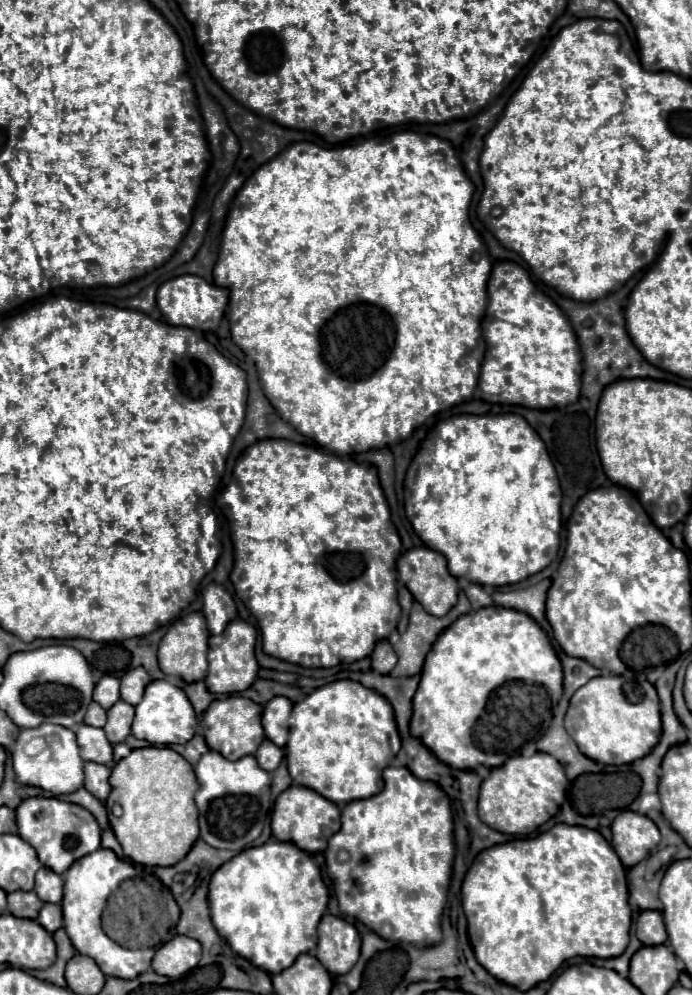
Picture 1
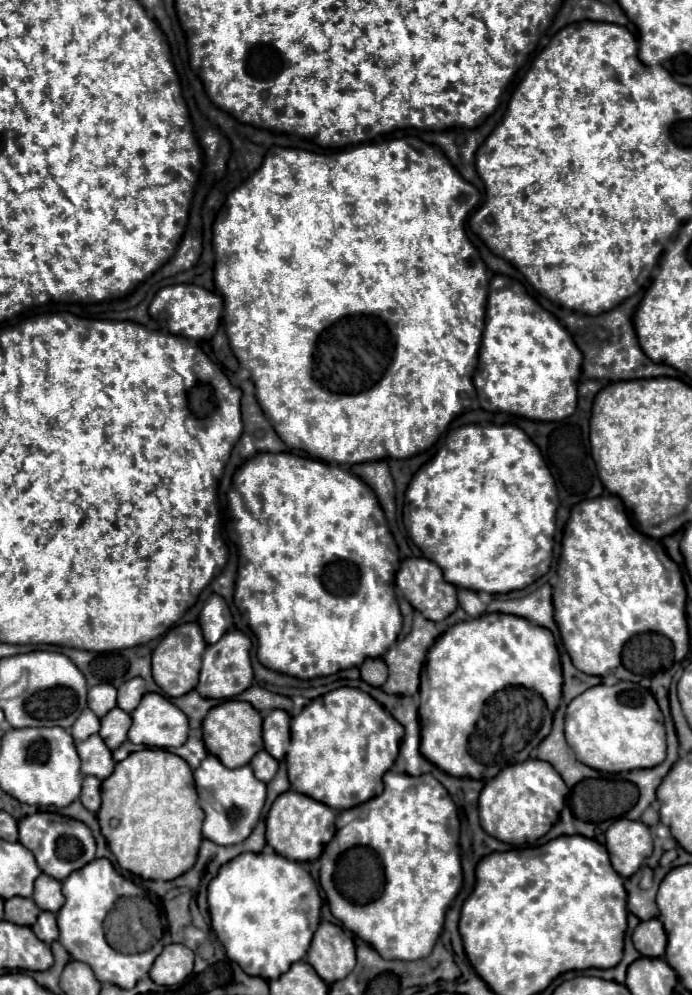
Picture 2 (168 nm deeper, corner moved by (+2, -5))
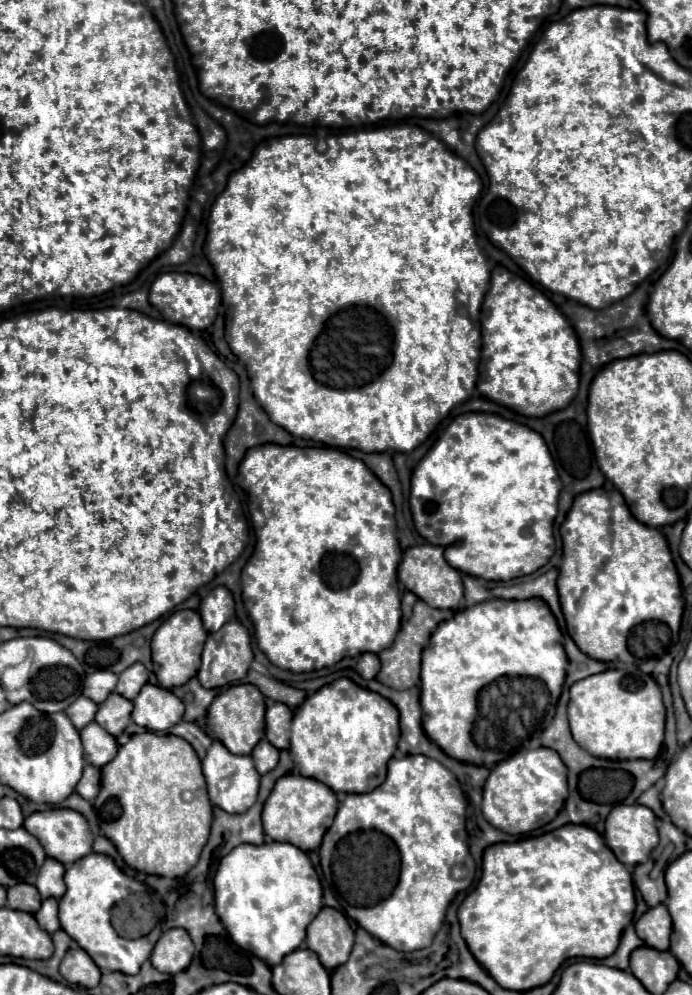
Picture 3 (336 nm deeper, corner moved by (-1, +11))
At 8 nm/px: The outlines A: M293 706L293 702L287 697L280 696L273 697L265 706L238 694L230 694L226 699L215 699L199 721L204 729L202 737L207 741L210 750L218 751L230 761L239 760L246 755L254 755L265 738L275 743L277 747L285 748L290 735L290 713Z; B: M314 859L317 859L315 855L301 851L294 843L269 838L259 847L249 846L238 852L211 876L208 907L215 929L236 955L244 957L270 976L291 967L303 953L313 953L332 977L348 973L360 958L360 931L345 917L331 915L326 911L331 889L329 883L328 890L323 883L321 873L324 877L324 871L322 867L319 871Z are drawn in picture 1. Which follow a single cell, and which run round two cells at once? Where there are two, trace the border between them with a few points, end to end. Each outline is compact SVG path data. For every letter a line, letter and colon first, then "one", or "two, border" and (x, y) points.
A: two, border (264, 706), (260, 723), (266, 737)
B: two, border (326, 911), (320, 917), (316, 926), (317, 941), (313, 952)

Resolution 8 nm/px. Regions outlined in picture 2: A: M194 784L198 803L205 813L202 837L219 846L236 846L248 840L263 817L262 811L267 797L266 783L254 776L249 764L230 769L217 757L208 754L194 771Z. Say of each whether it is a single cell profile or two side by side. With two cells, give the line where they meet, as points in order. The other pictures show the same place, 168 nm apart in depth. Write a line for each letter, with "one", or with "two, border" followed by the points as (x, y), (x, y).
A: one

